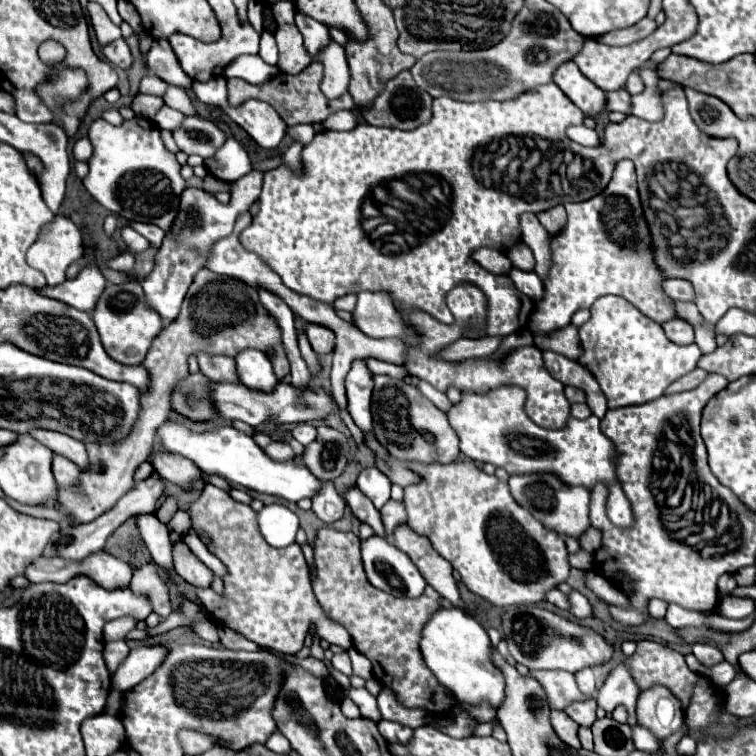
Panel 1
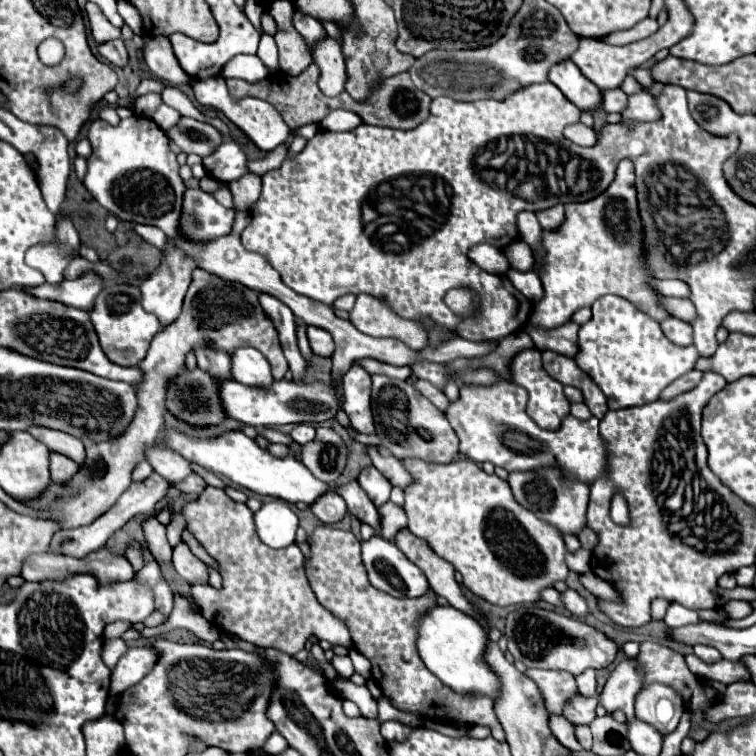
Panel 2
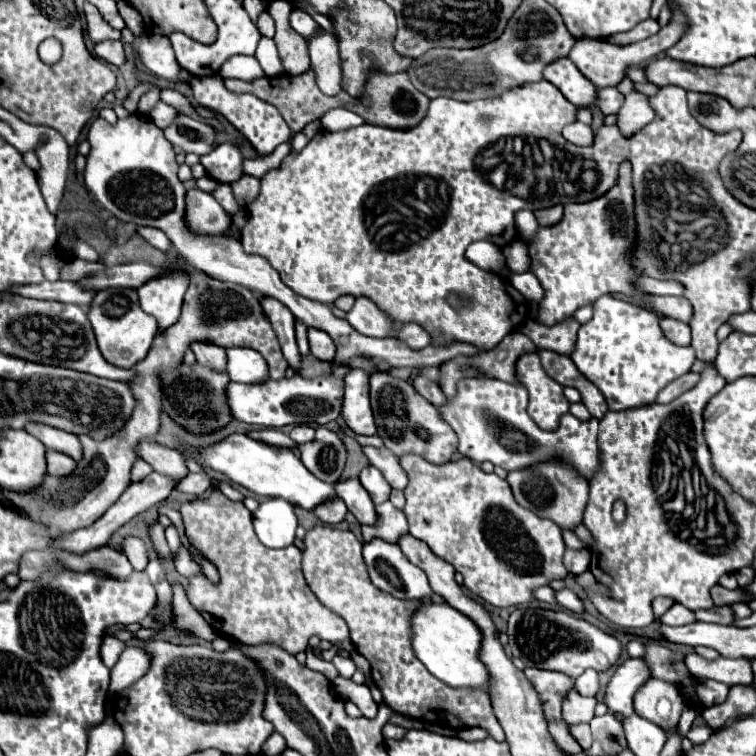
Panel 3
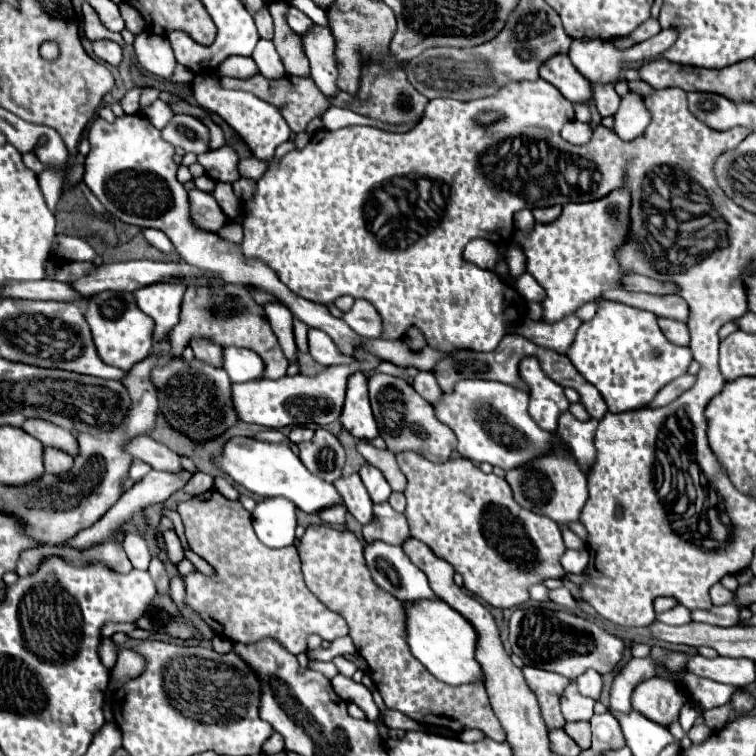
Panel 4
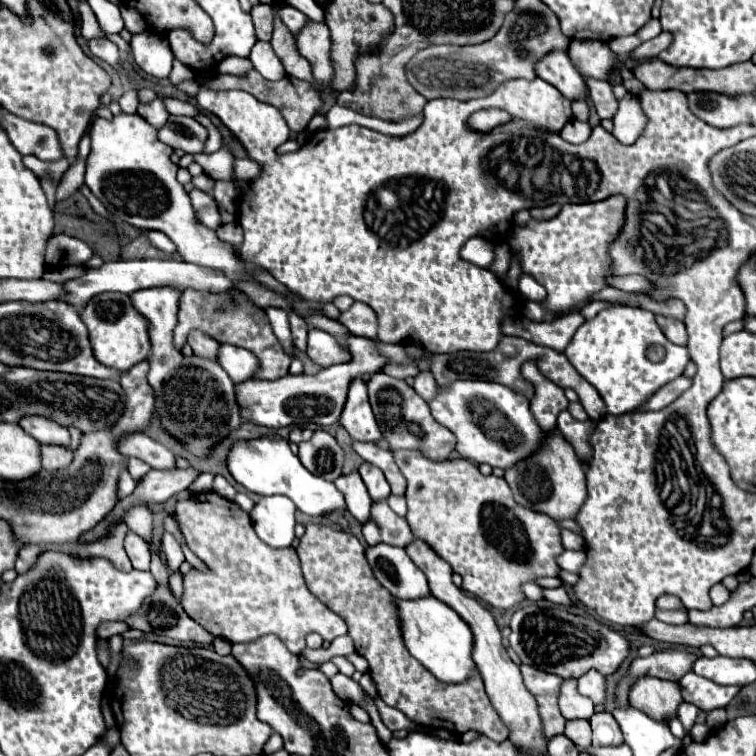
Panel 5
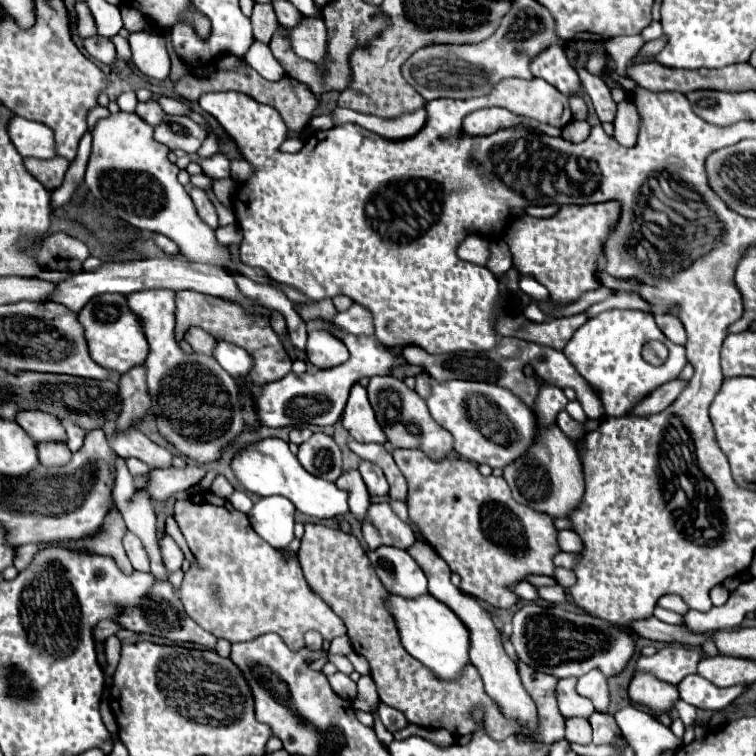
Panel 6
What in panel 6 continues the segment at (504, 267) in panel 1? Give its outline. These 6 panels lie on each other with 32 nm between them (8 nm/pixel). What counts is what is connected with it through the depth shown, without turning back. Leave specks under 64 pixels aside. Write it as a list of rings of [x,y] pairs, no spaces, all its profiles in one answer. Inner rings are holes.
[[[470,236],[466,238],[466,242],[460,244],[458,248],[458,256],[466,262],[474,262],[478,266],[486,266],[490,260],[490,251],[488,239],[485,236]]]

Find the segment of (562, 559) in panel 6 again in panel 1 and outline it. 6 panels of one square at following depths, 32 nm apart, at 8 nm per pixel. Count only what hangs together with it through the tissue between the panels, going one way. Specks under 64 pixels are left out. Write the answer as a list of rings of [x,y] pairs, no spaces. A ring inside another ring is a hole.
[[[580,550],[578,554],[568,556],[568,558],[570,558],[570,566],[574,566],[574,568],[582,568],[582,570],[592,568],[592,554],[586,552],[586,550]]]

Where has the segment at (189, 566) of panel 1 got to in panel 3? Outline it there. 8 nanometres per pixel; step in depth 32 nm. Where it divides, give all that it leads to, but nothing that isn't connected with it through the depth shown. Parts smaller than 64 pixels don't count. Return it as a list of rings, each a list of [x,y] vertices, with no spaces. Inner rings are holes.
[[[180,546],[180,550],[178,550],[178,558],[174,558],[174,566],[186,578],[194,578],[198,574],[204,574],[202,568],[200,568],[200,564],[192,558],[190,550],[184,548],[184,546]]]

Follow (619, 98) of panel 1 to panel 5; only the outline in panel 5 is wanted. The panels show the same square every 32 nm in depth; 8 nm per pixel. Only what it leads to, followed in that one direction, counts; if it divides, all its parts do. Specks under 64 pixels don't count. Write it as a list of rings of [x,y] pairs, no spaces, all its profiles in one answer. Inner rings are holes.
[[[584,76],[584,80],[588,84],[588,92],[590,92],[590,98],[596,106],[598,116],[600,118],[614,118],[614,114],[618,110],[618,98],[612,92],[612,84],[602,82],[602,80],[594,80],[588,76]]]

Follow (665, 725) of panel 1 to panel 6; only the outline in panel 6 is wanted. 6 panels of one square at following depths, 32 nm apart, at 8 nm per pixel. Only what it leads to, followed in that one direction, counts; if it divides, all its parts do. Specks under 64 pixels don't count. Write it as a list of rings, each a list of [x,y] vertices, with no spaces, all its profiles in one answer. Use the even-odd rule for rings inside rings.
[[[638,672],[632,676],[628,686],[630,702],[636,706],[646,706],[654,714],[668,714],[674,710],[674,704],[680,700],[678,688],[674,684],[662,682],[652,674]]]

